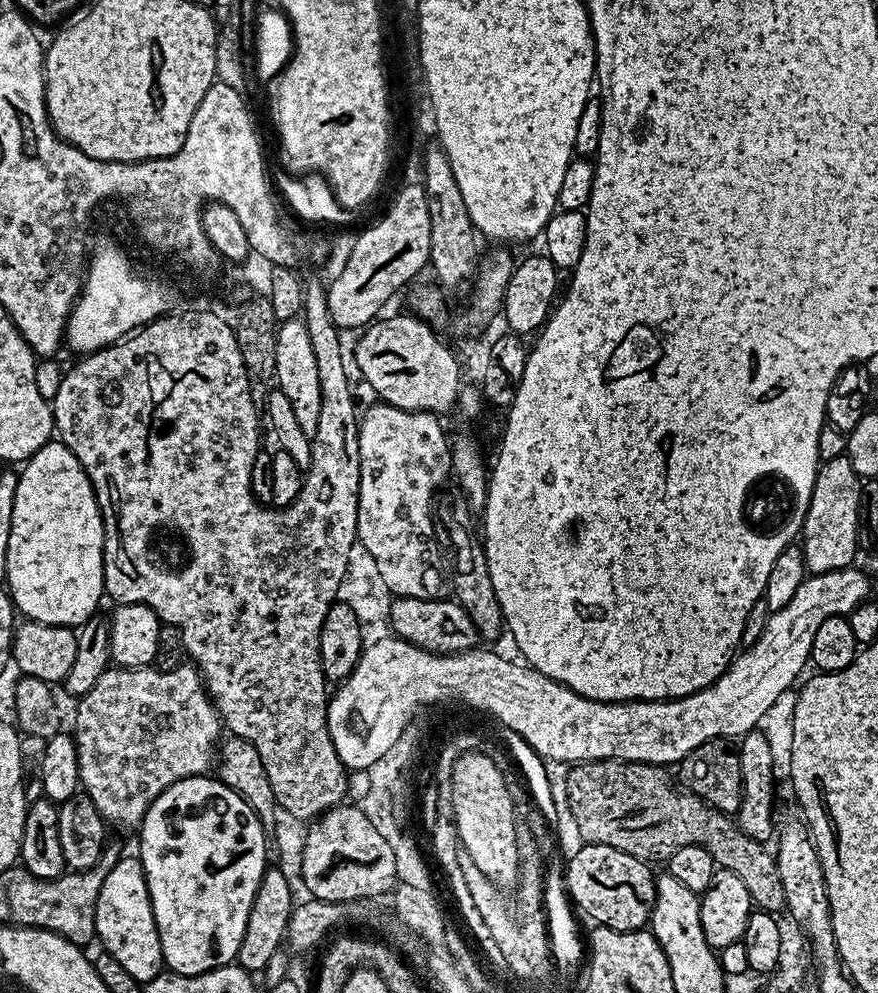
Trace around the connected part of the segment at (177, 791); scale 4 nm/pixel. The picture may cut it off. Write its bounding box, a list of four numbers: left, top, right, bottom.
[138,774,270,976]

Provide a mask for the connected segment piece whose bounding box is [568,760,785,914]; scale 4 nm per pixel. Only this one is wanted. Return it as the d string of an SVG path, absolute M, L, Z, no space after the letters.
M618 760L584 761L573 765L568 776L568 796L572 814L584 842L612 845L643 860L658 854L662 860L666 860L683 846L701 845L711 854L719 869L738 874L757 909L773 914L781 913L785 909L781 874L778 872L775 855L769 849L766 850L767 845L763 841L750 838L736 827L735 821L729 815L716 811L700 796L686 790L674 790L666 772L667 769L658 764Z

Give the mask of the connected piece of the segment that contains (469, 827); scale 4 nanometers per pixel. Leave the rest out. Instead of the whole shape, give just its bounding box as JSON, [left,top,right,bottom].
[453,751,521,890]

